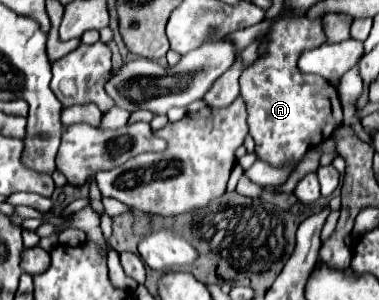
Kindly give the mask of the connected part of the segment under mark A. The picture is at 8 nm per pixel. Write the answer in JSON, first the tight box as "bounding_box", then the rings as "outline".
{"bounding_box":[240,17,342,167],"outline":[[[286,17],[274,23],[268,35],[268,51],[242,73],[240,93],[248,107],[248,127],[252,139],[256,141],[258,159],[278,167],[282,163],[302,159],[310,147],[326,141],[342,123],[342,105],[338,91],[326,79],[318,75],[304,75],[296,67],[302,51],[324,43],[320,19],[308,21],[306,17]]]}

